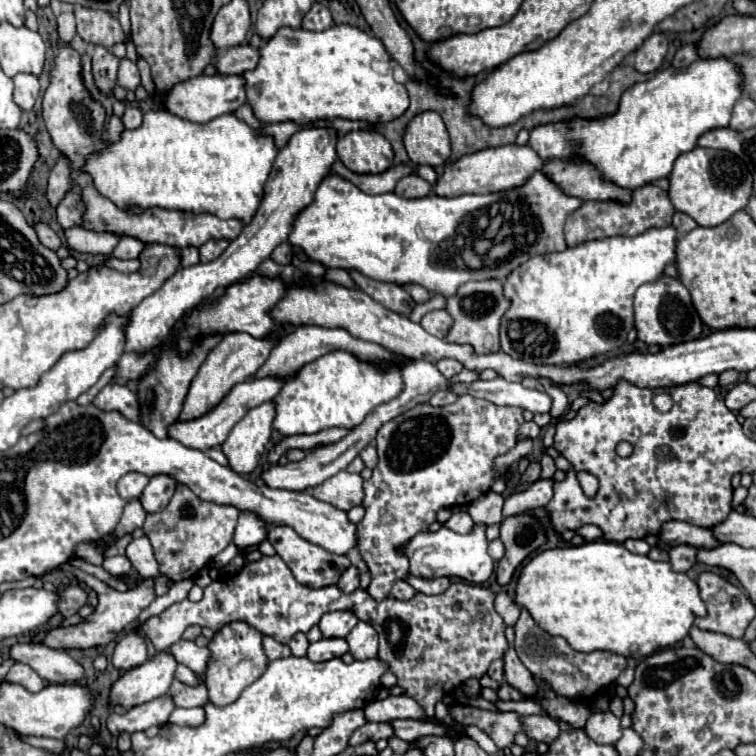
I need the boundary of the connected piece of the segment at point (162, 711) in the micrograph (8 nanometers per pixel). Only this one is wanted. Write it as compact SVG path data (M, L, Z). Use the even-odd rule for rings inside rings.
M166 693L164 697L156 697L156 701L148 701L144 705L136 705L132 709L128 709L126 715L110 713L106 719L106 727L114 737L120 735L122 731L126 731L126 733L146 731L152 725L164 725L168 721L172 709L176 709L174 699L170 693Z

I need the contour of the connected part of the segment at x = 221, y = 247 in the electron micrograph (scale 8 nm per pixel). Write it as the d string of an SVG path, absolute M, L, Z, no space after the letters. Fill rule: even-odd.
M212 239L208 243L204 243L200 247L200 261L202 263L208 263L208 261L214 261L216 257L220 257L228 247L228 241L226 239Z

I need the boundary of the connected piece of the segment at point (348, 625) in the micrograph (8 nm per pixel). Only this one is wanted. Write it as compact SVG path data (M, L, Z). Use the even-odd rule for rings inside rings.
M334 611L334 613L326 613L320 619L318 627L322 631L322 637L334 639L334 637L346 637L356 623L358 623L356 615L352 615L350 611Z

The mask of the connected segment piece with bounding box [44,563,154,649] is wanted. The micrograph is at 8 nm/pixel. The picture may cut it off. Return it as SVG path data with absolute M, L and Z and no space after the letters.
M64 563L56 568L56 570L63 570L72 573L78 579L84 579L96 593L98 593L98 607L96 613L92 613L90 617L86 617L84 621L76 623L76 625L68 625L68 627L58 627L52 629L46 639L44 645L52 647L52 649L88 649L88 647L104 647L112 641L118 639L118 635L124 631L126 625L130 625L132 621L136 621L136 617L154 601L154 595L144 595L144 581L138 583L134 589L128 589L126 593L116 591L114 587L106 585L104 581L92 577L81 571L80 569Z

